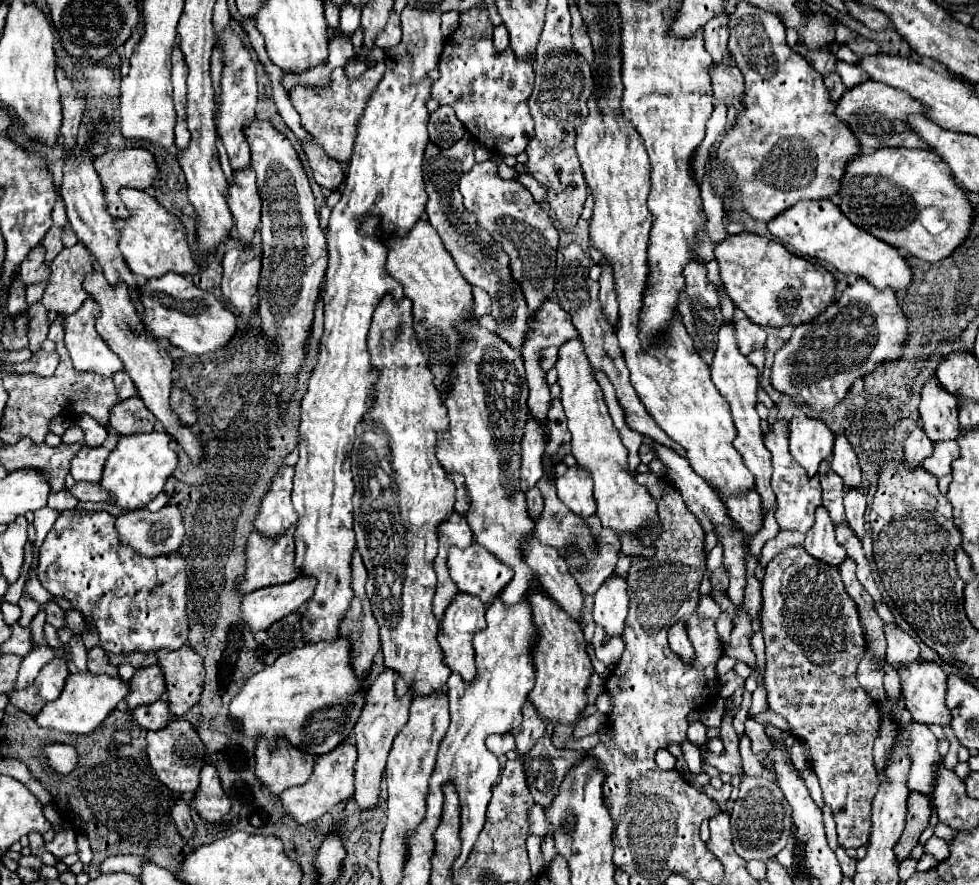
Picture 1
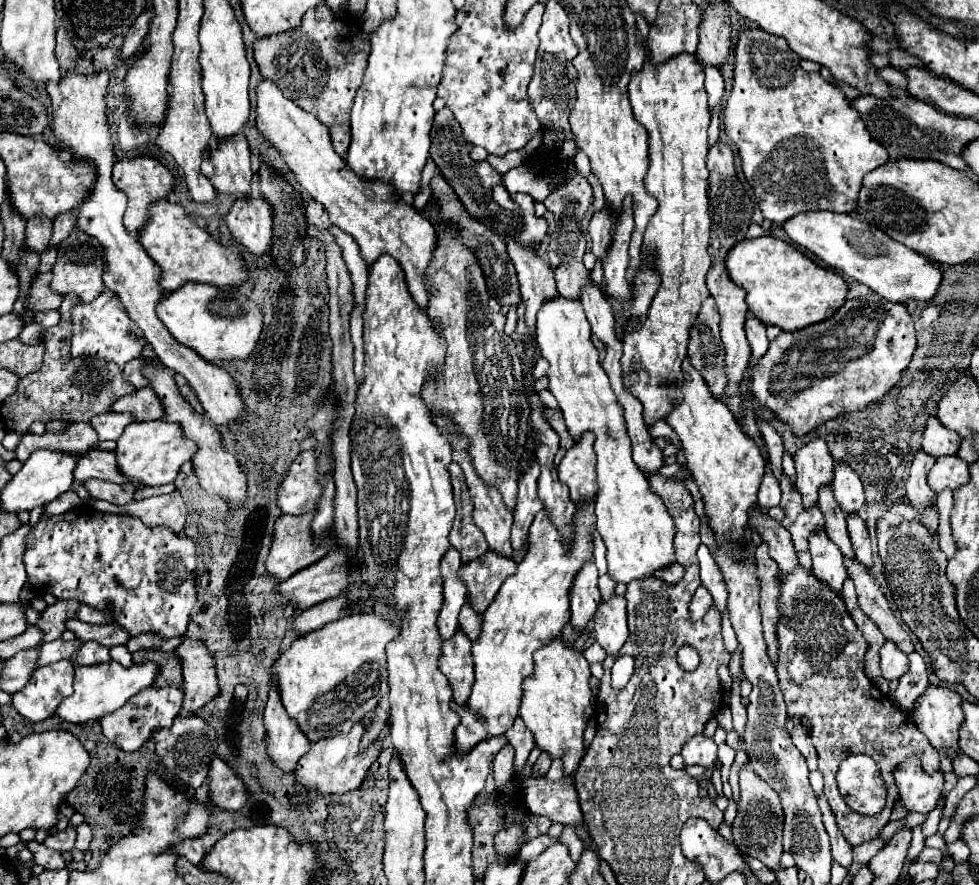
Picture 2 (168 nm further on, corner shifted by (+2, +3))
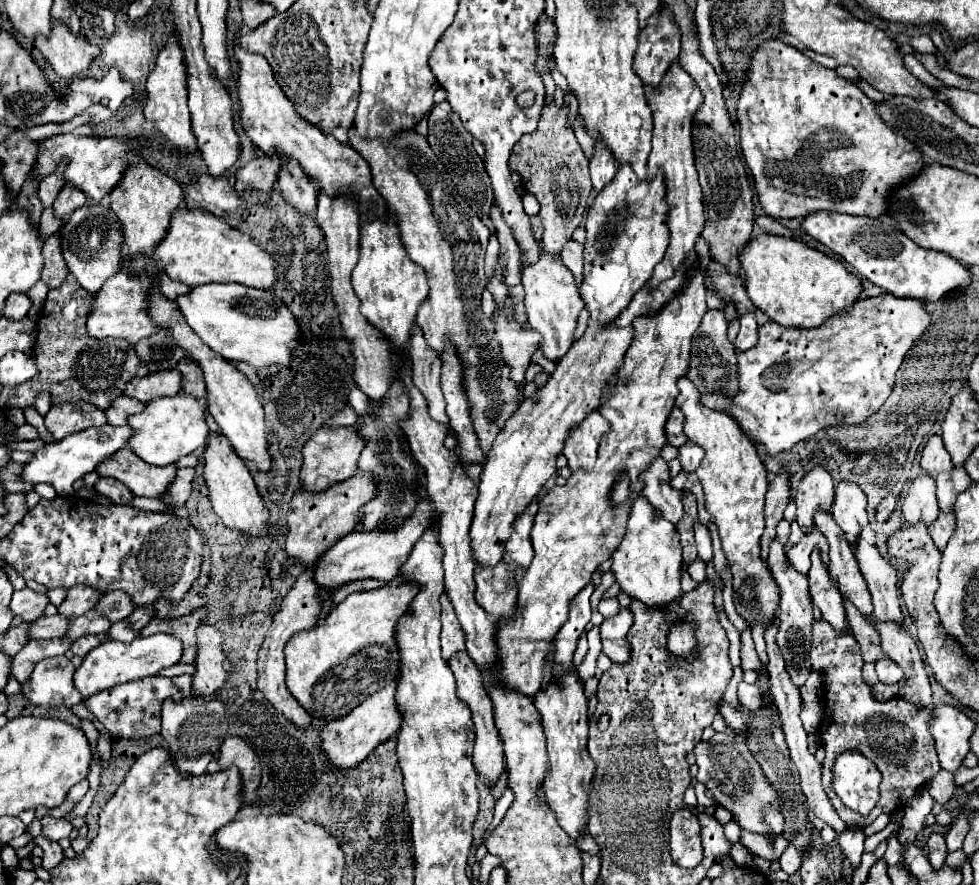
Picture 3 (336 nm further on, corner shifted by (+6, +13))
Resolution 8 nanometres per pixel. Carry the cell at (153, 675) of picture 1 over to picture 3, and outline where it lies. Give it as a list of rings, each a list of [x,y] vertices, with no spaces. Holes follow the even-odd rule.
[[[201,606],[201,608],[193,610],[187,616],[153,618],[143,630],[139,630],[139,636],[151,636],[151,634],[157,634],[157,632],[165,632],[165,634],[171,634],[171,636],[183,640],[185,650],[183,650],[181,664],[193,664],[195,658],[197,658],[197,636],[195,636],[195,630],[209,616],[209,612],[211,610]]]

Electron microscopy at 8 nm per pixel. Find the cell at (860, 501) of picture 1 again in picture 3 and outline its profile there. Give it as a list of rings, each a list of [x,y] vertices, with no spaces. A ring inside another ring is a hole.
[[[863,538],[857,542],[855,550],[861,574],[867,582],[871,600],[873,600],[873,618],[875,622],[895,622],[903,624],[905,616],[901,612],[899,604],[899,570],[893,568],[879,552],[875,546],[867,544]]]

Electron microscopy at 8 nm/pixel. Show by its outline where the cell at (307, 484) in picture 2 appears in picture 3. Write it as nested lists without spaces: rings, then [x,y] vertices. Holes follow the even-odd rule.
[[[359,424],[353,426],[323,426],[317,430],[311,440],[303,448],[303,468],[301,482],[309,492],[321,492],[333,486],[335,482],[343,482],[357,472],[357,460],[361,450],[365,448],[365,438],[359,434]]]

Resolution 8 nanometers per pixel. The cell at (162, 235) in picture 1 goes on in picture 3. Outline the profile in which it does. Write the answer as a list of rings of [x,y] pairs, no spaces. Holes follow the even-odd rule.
[[[179,208],[173,214],[167,236],[155,248],[155,254],[167,276],[185,282],[187,286],[237,282],[251,288],[271,288],[277,280],[275,262],[261,246],[257,246],[247,234],[231,228],[227,222],[203,210]]]

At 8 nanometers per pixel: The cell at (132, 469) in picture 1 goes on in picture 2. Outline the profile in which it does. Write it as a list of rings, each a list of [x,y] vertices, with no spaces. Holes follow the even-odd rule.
[[[163,418],[153,422],[131,422],[123,436],[117,440],[117,468],[127,482],[137,482],[143,486],[161,486],[177,478],[183,462],[191,460],[197,446],[191,440],[183,438],[183,432],[177,424],[171,424]]]

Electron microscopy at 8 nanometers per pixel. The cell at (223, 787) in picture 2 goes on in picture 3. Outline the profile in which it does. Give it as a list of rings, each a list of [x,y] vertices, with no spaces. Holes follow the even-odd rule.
[[[233,736],[225,738],[221,746],[219,764],[223,770],[233,764],[241,770],[245,794],[251,794],[257,790],[261,780],[261,760],[257,758],[257,750],[253,750],[251,742],[245,742],[243,738],[233,738]]]

